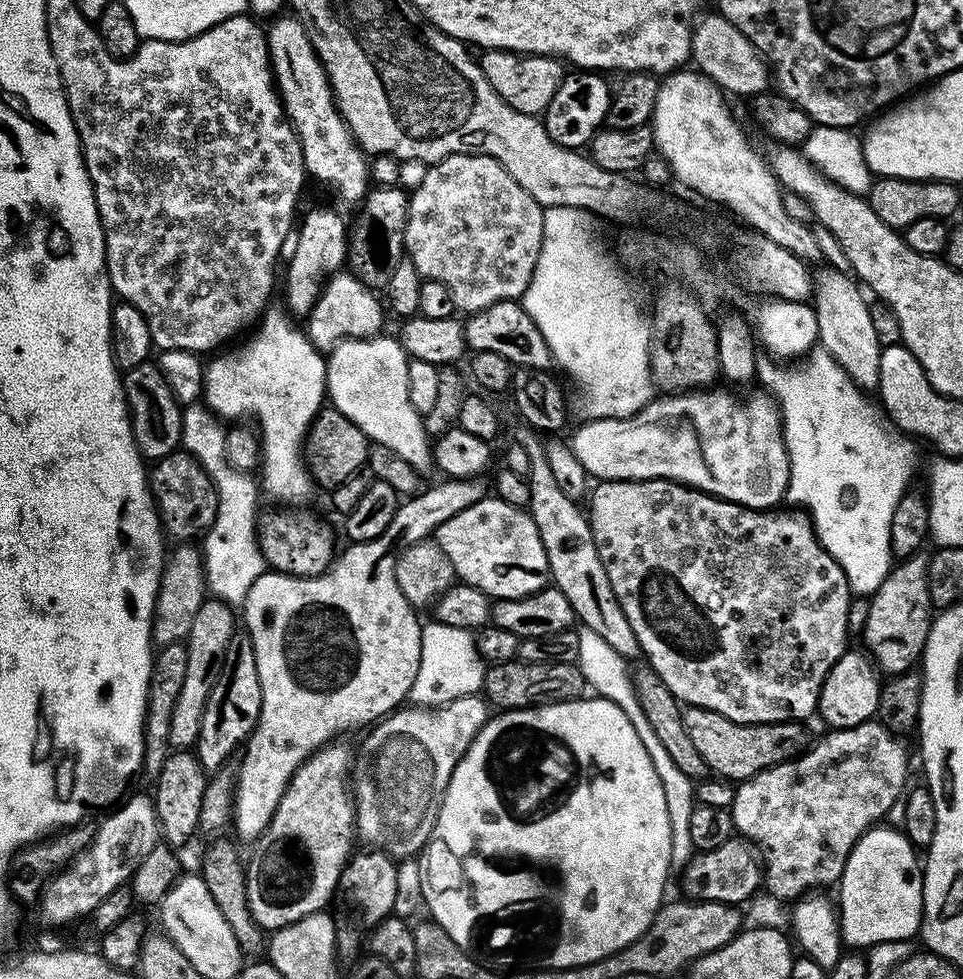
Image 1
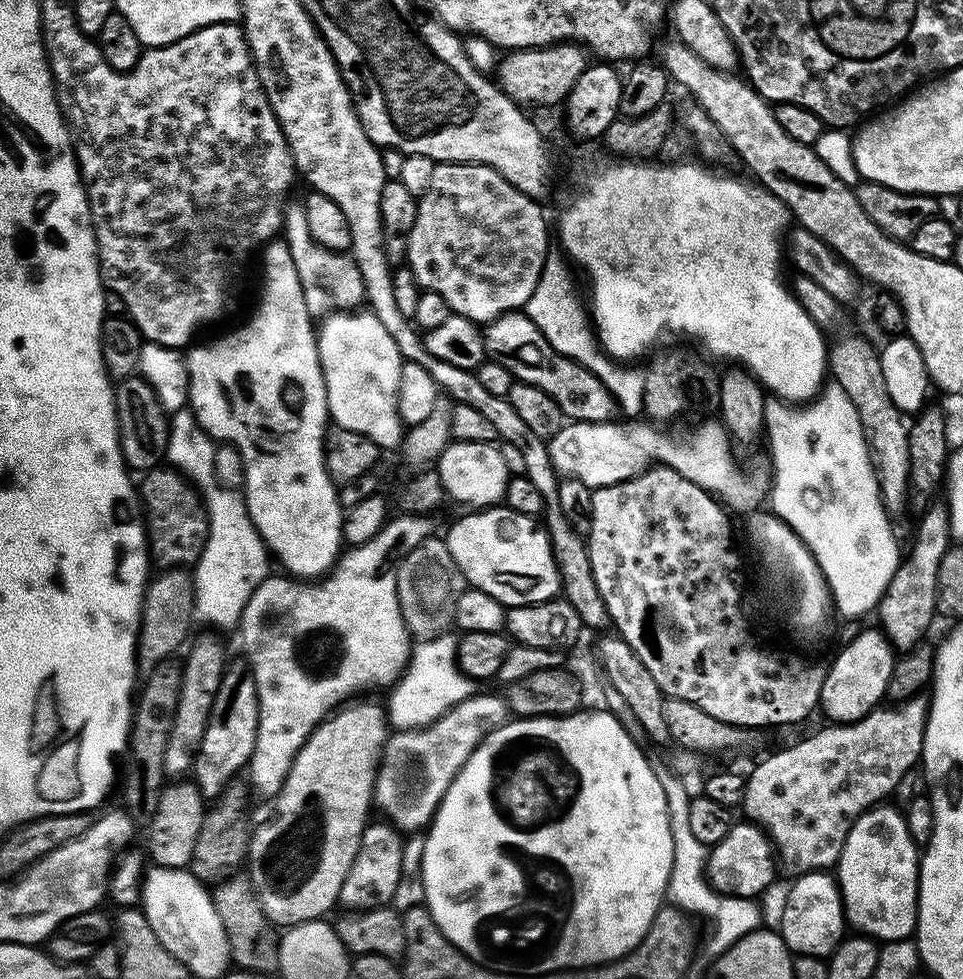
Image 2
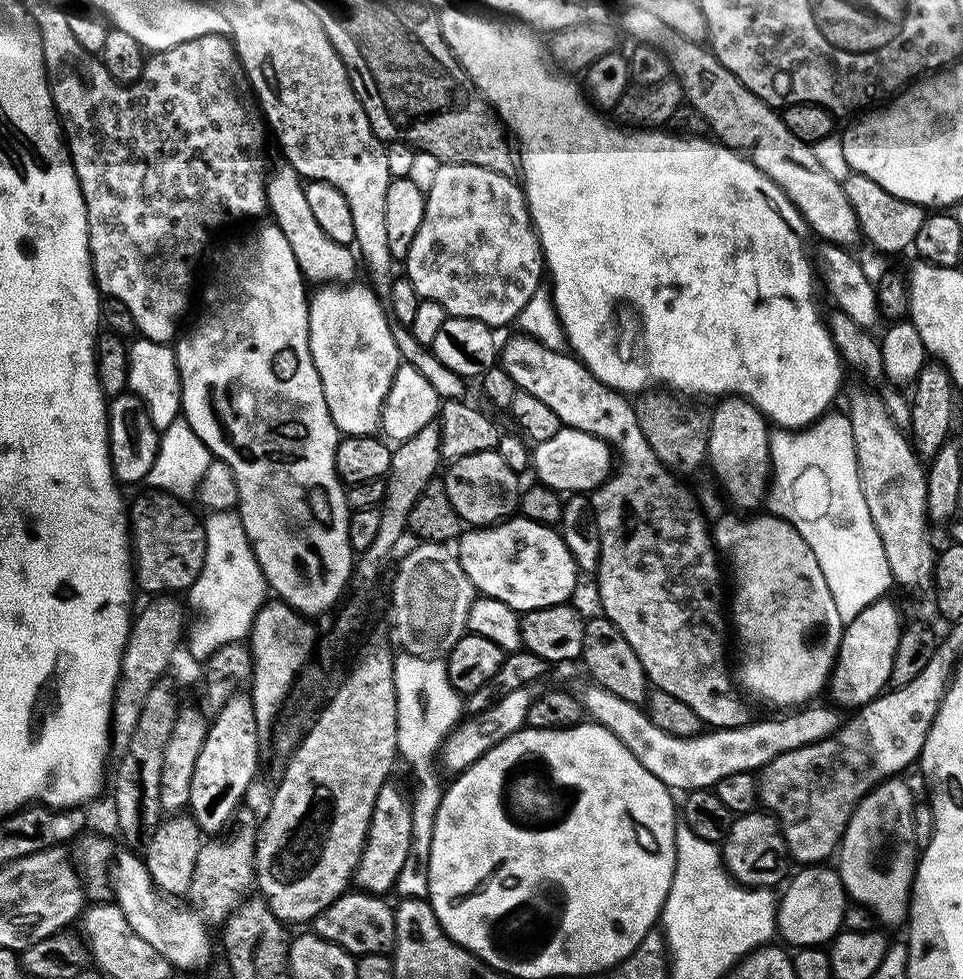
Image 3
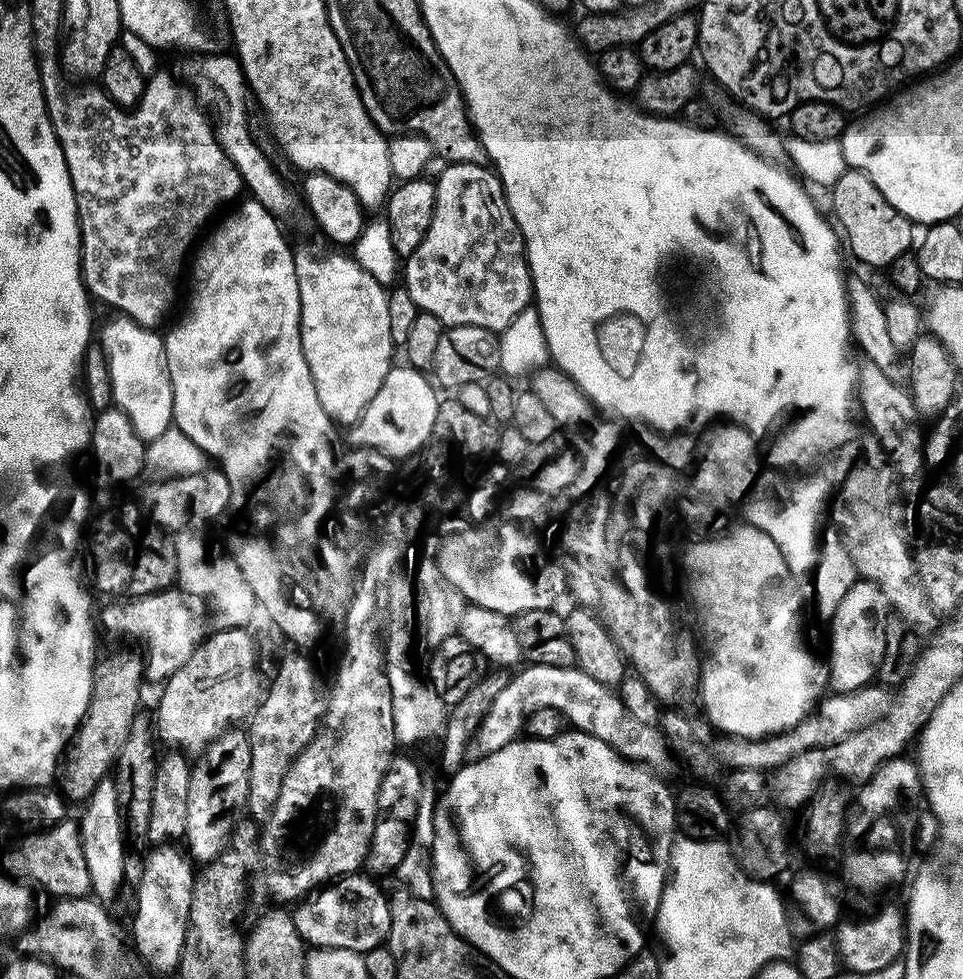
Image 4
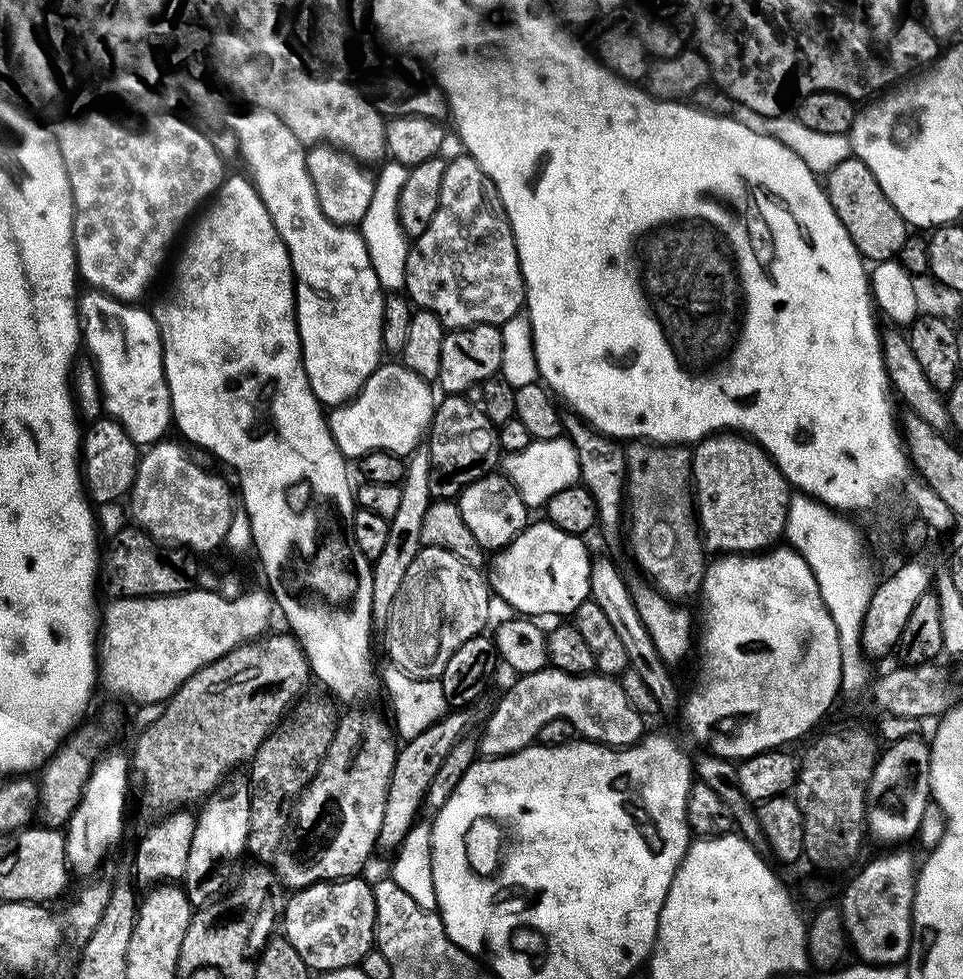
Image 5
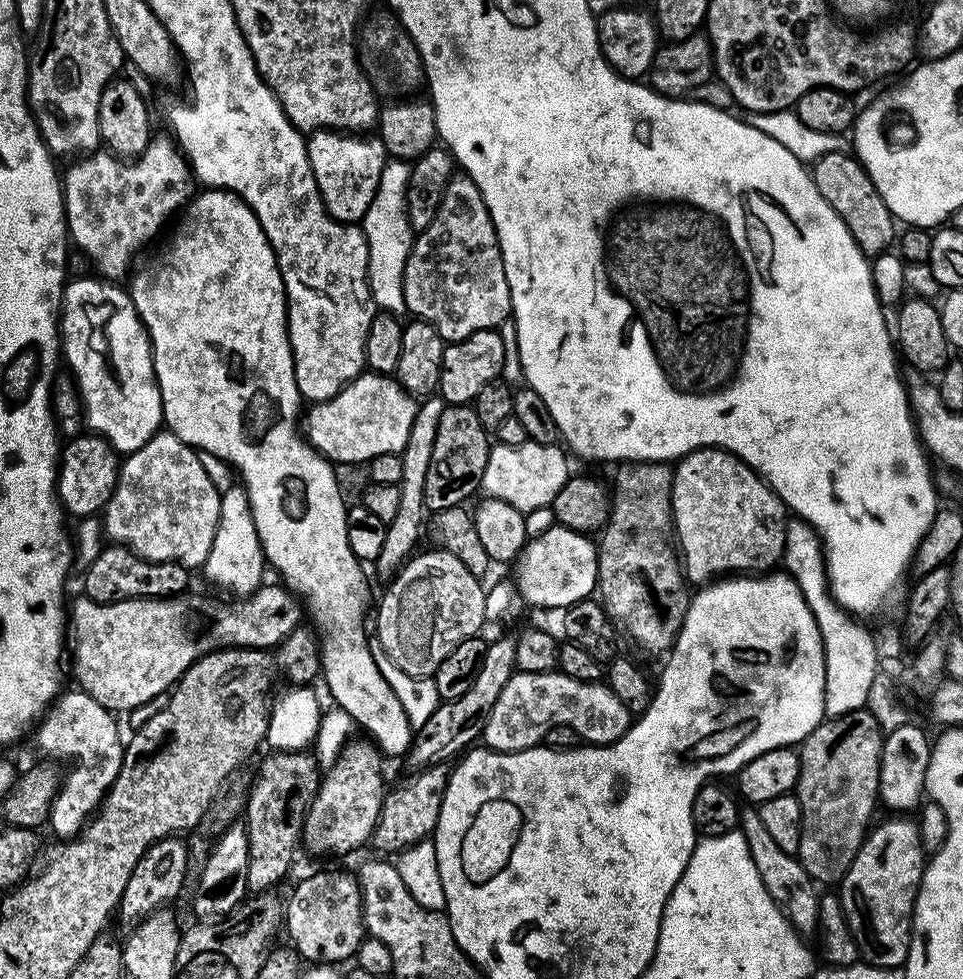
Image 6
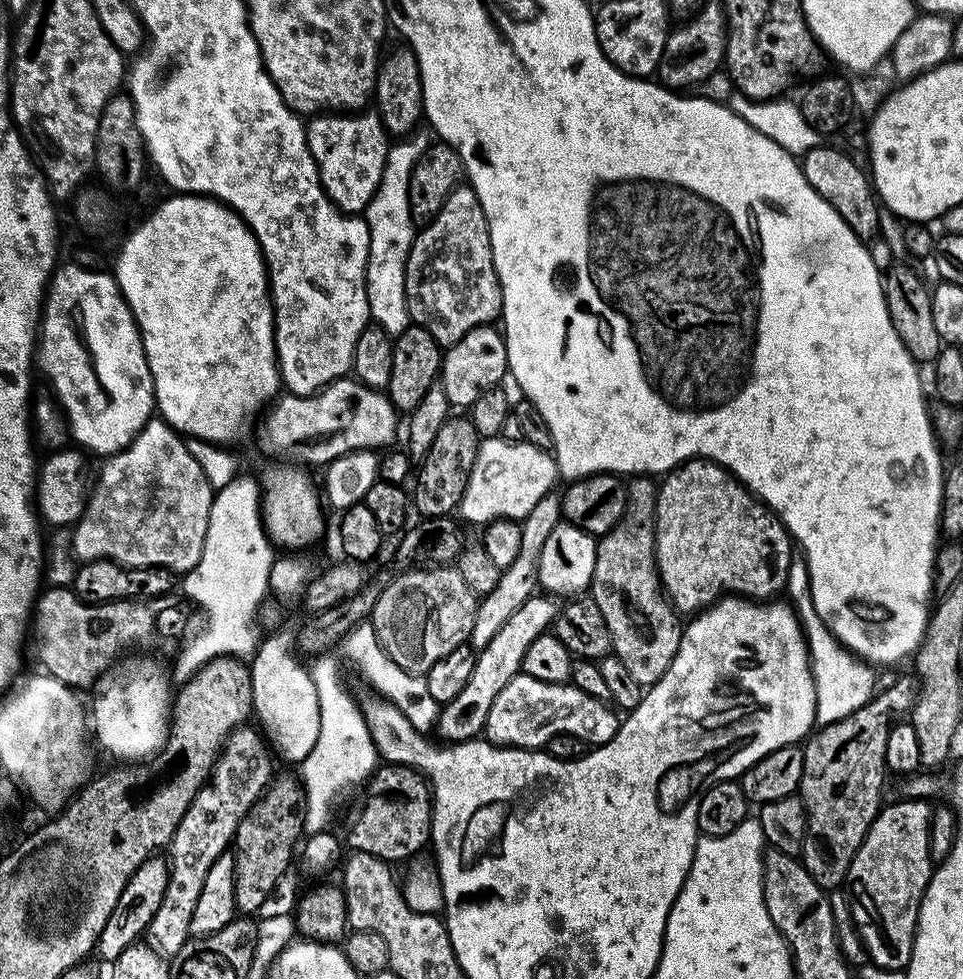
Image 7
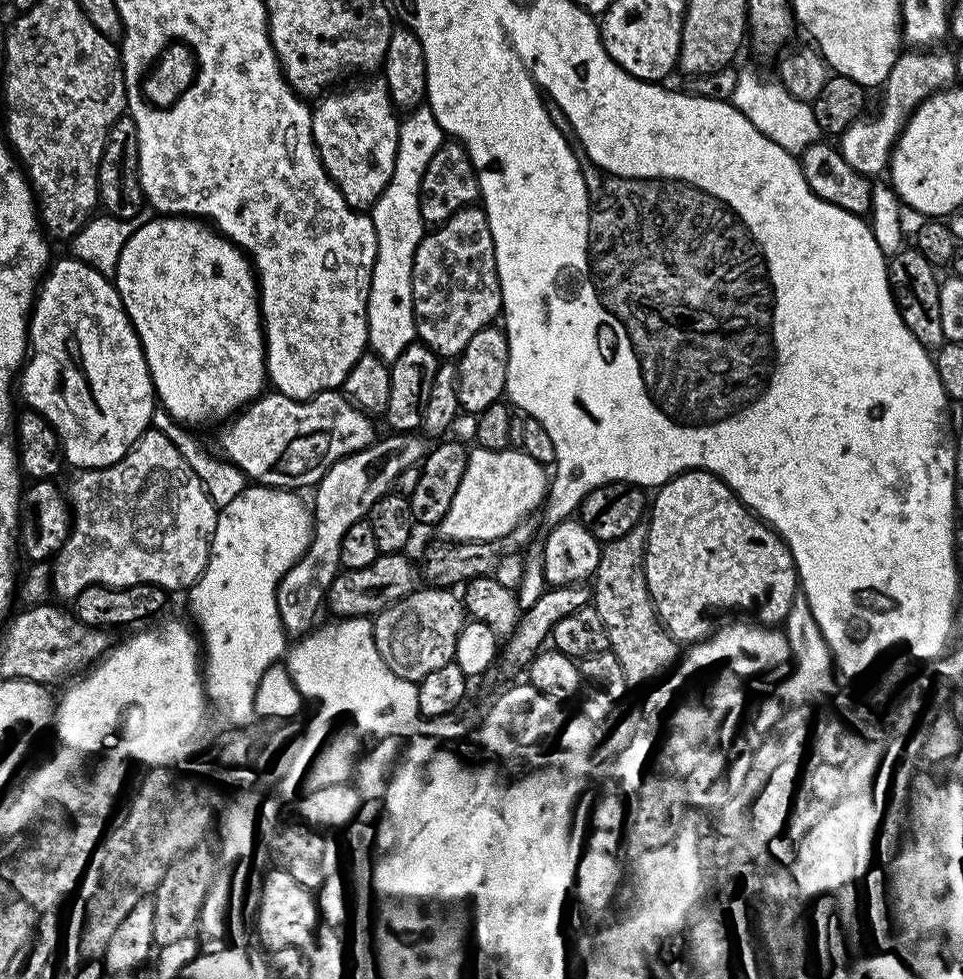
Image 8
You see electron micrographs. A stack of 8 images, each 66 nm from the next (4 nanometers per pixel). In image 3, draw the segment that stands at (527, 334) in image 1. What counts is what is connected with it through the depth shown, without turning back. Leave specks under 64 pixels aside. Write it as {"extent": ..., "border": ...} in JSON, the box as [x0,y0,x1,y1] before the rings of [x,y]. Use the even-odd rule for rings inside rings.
{"extent":[498,334,644,453],"border":[[[521,334],[505,344],[503,341],[498,360],[506,374],[514,378],[517,389],[550,406],[550,410],[558,414],[563,427],[582,430],[586,434],[597,436],[599,440],[607,440],[617,453],[627,450],[628,440],[643,441],[644,435],[636,417],[633,401],[627,395],[615,392],[600,383],[575,355],[564,350],[548,348],[539,340]]]}

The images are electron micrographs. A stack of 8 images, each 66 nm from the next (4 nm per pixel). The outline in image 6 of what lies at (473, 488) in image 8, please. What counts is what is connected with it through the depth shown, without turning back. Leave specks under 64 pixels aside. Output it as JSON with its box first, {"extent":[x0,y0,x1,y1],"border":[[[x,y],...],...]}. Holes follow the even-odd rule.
{"extent":[480,442,568,514],"border":[[[496,442],[492,444],[480,487],[485,497],[506,502],[525,514],[537,512],[539,508],[549,507],[558,490],[568,481],[567,459],[565,449],[556,444],[529,442],[522,446],[506,446]]]}

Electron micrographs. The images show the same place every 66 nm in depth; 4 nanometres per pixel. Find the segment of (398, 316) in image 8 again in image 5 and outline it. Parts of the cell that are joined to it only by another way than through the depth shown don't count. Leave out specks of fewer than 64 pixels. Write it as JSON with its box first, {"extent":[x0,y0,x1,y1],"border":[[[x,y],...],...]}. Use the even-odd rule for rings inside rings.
{"extent":[358,162,410,294],"border":[[[397,162],[389,163],[381,172],[375,173],[374,198],[370,198],[370,206],[366,206],[366,214],[358,221],[358,231],[364,238],[364,245],[380,287],[385,293],[396,294],[404,286],[406,258],[410,247],[409,239],[400,229],[398,222],[398,194],[402,194],[402,182],[406,182],[408,168]]]}

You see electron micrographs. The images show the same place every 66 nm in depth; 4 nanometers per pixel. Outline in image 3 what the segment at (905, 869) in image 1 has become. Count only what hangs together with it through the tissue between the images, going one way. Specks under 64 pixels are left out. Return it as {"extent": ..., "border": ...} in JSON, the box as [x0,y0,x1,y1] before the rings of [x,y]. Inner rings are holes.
{"extent":[836,776,918,926],"border":[[[900,776],[884,780],[859,801],[840,841],[838,849],[840,858],[838,864],[836,863],[836,871],[849,899],[856,900],[872,910],[877,918],[888,926],[903,925],[907,921],[912,883],[915,880],[918,863],[918,845],[913,834],[913,810],[916,798],[903,780],[904,778]]]}

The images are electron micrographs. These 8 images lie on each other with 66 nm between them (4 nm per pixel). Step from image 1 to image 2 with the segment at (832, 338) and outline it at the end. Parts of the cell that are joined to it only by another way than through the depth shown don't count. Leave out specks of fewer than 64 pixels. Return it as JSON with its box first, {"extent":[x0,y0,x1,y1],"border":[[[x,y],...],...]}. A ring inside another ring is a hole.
{"extent":[828,336,910,513],"border":[[[844,336],[841,340],[831,341],[828,353],[828,368],[831,379],[854,402],[858,418],[862,422],[864,436],[868,440],[876,466],[876,477],[880,480],[880,493],[884,506],[889,513],[905,511],[908,502],[908,471],[910,470],[910,450],[908,449],[908,429],[905,417],[890,400],[886,390],[886,381],[882,376],[877,349],[863,344],[860,340],[851,340]],[[905,421],[905,424],[904,424]]]}

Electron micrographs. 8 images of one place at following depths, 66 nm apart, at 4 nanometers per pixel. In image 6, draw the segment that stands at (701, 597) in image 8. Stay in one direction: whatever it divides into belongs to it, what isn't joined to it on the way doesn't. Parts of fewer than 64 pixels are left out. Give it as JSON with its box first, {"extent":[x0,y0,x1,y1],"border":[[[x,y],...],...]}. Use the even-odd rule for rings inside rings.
{"extent":[672,448,790,586],"border":[[[699,448],[680,457],[672,473],[674,544],[689,585],[704,586],[729,574],[768,574],[783,561],[790,535],[780,495],[737,456],[722,448]]]}

